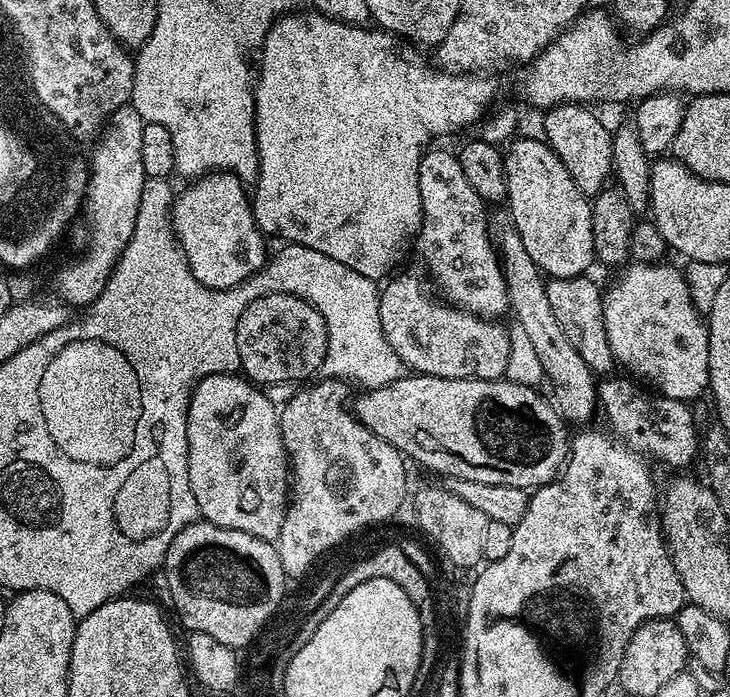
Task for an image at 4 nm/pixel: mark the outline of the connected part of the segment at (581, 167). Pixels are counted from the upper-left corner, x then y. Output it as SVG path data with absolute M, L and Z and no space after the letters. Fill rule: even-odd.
M553 104L543 113L544 133L542 133L543 139L558 154L562 166L570 170L570 178L574 178L574 186L578 186L578 190L582 190L589 198L603 191L613 175L612 132L591 112L592 110L587 104Z

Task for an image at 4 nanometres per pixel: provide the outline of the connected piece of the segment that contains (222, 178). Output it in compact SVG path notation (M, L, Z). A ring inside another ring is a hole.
M209 171L207 175L193 179L189 184L192 184L189 188L184 188L181 192L179 189L172 202L172 231L176 233L176 241L184 252L194 278L198 278L200 284L217 290L236 288L266 263L266 237L256 225L256 219L252 217L249 193L244 193L245 185L230 171Z

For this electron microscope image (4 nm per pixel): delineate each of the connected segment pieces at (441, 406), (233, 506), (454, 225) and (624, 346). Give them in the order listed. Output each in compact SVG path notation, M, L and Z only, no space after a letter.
M405 374L389 385L360 393L361 396L354 403L354 415L362 422L362 426L378 434L378 438L390 442L390 446L394 446L409 461L417 460L422 467L441 472L452 480L535 490L556 479L568 459L569 425L555 403L547 395L539 396L536 388L507 378L479 380Z
M210 372L197 380L196 387L192 389L192 396L188 400L188 473L190 474L190 490L194 490L198 510L207 523L230 530L242 530L246 534L254 534L254 538L274 542L280 536L282 522L286 518L286 508L290 499L290 465L280 429L280 413L277 405L272 405L271 398L264 392L267 391L261 390L243 375L231 372Z
M433 147L431 150L425 151L423 158L420 159L420 165L418 166L418 170L416 171L416 188L419 190L420 197L422 198L422 214L424 215L424 217L422 217L420 220L420 231L417 232L414 237L414 252L416 248L417 254L420 255L422 259L424 259L424 264L426 267L428 267L428 272L429 272L429 273L427 272L427 275L430 277L430 280L431 280L430 275L432 275L433 282L436 283L438 287L440 287L441 293L439 292L439 295L443 297L443 299L447 301L447 303L455 304L456 307L462 308L466 312L473 312L473 314L476 316L483 316L485 318L500 318L500 315L502 315L503 312L507 313L509 311L508 287L506 286L506 278L504 277L504 275L502 274L502 270L500 269L500 254L499 252L496 251L492 242L492 237L490 235L490 215L488 216L489 209L486 207L483 198L478 194L478 190L474 190L474 186L470 186L470 181L466 179L466 174L462 174L462 166L460 165L459 155L457 155L455 151L447 152L447 150L444 148L436 148L436 149L435 148L436 147Z
M668 262L658 264L629 263L624 273L604 292L604 321L606 338L610 338L612 359L625 373L643 382L666 398L693 402L709 391L708 325L705 317L694 306L688 283L679 267L671 268Z

